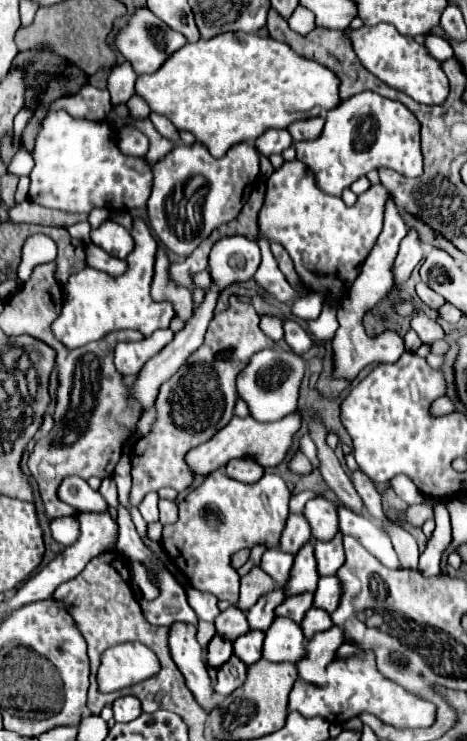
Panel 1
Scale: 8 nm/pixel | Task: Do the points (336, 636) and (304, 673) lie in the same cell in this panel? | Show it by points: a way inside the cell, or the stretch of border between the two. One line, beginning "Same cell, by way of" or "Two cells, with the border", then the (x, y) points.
Same cell, by way of (315, 653), (308, 669)

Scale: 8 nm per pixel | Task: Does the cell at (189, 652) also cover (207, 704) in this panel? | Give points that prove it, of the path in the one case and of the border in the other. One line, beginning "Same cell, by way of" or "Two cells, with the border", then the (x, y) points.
Same cell, by way of (202, 684)

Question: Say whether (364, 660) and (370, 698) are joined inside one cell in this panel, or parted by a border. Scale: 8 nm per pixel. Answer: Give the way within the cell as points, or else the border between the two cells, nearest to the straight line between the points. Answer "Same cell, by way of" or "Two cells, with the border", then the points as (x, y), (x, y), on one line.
Same cell, by way of (367, 679), (362, 689)

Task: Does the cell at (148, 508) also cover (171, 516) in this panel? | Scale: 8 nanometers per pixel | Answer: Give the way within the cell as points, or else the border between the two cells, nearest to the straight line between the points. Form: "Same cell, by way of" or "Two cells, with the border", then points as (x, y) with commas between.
Two cells, with the border (159, 521), (159, 501), (161, 499)

